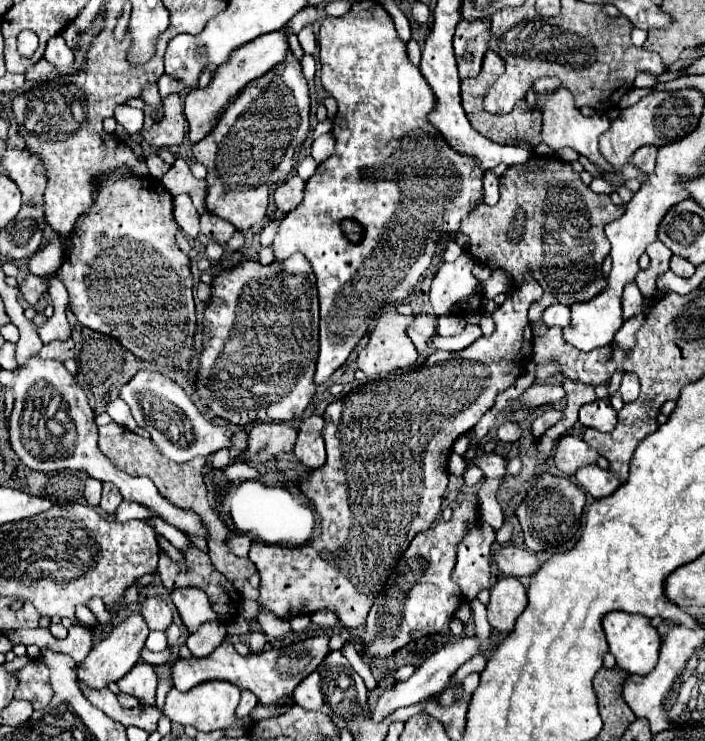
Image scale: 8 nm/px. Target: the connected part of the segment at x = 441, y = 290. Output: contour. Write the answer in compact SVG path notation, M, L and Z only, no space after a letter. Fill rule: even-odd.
M465 251L457 261L443 263L429 291L430 302L437 315L445 315L453 305L465 301L465 297L471 297L477 289L483 293L483 283L471 273L473 265L473 257L469 257Z

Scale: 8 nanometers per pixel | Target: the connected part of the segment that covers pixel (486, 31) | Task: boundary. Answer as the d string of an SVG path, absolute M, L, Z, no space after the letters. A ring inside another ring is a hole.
M491 17L459 21L453 37L453 49L461 79L477 77L477 73L481 71L483 55L489 49L489 37L491 37Z

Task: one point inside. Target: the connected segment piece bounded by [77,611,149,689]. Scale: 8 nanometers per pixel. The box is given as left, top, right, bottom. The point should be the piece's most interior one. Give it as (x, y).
(110, 660)

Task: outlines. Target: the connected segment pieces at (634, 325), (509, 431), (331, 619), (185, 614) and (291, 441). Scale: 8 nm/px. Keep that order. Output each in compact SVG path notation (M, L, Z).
M635 315L635 317L631 317L631 319L627 319L625 323L623 323L623 327L617 331L617 335L615 335L615 341L621 345L621 347L631 347L633 343L635 343L635 331L641 327L641 323L643 323L643 315Z
M503 423L499 429L497 429L497 437L501 441L507 441L507 443L513 443L513 441L519 441L521 437L521 431L515 423Z
M317 611L311 615L311 621L319 627L335 627L337 625L337 617L331 611Z
M173 589L171 599L183 619L183 623L187 625L189 633L195 633L199 629L199 625L207 623L207 621L219 621L217 613L213 613L213 607L209 605L209 599L205 597L205 593L201 593L201 589Z
M253 423L249 431L249 459L245 461L249 467L261 467L275 457L275 453L283 453L285 449L293 449L297 439L297 431L285 423Z

